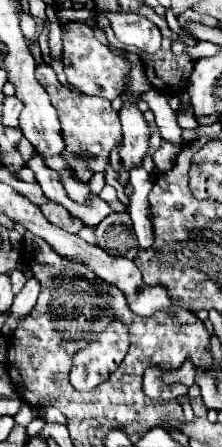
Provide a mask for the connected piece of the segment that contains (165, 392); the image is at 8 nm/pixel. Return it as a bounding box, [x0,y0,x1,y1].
[143,367,188,400]

